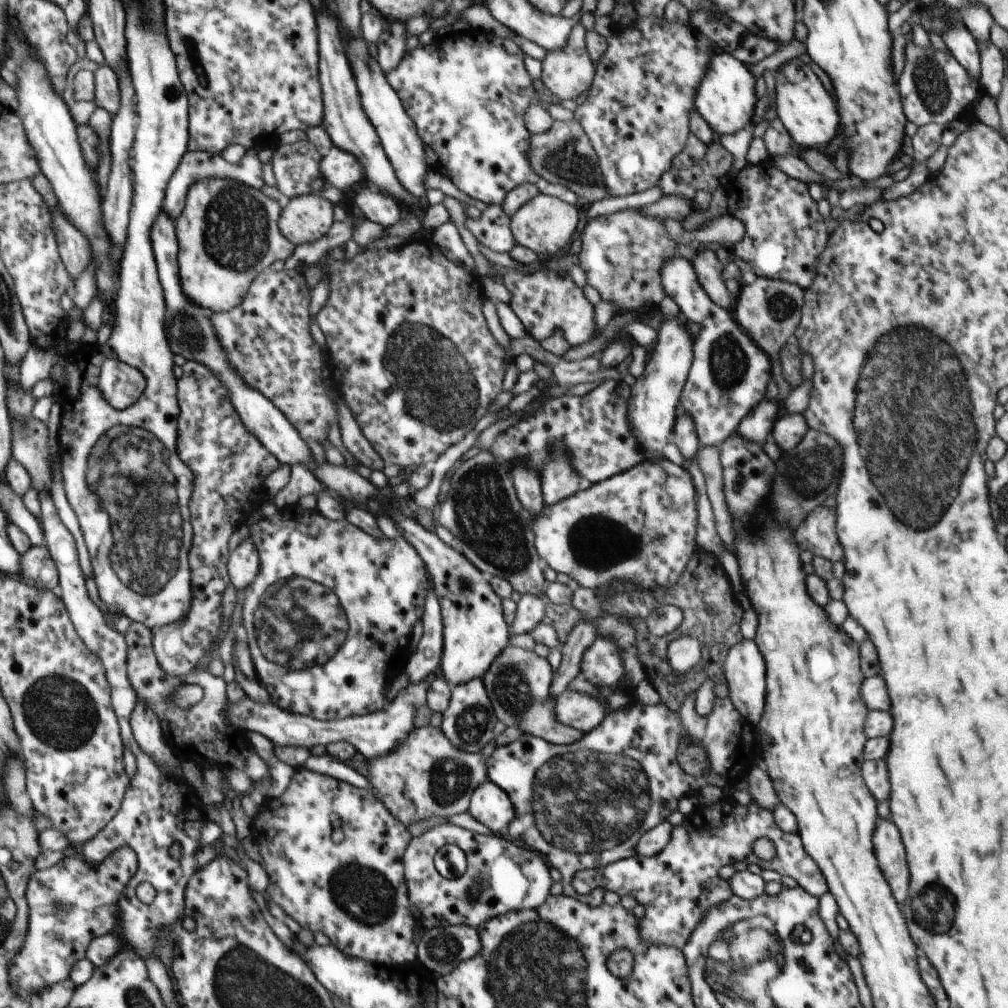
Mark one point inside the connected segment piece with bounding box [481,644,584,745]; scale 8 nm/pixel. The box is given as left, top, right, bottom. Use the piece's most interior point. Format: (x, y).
(518, 682)

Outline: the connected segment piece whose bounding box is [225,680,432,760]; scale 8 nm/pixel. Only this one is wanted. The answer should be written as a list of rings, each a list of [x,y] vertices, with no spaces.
[[[427,680],[409,684],[392,702],[387,702],[382,710],[366,716],[352,716],[352,718],[334,720],[334,722],[322,722],[312,716],[291,713],[288,710],[282,710],[272,702],[255,702],[246,695],[244,700],[240,700],[236,704],[229,702],[225,713],[230,724],[234,724],[236,728],[245,730],[246,733],[258,732],[271,740],[273,744],[312,748],[316,744],[332,744],[332,742],[344,740],[344,742],[350,742],[364,758],[374,760],[374,758],[392,754],[406,740],[406,736],[414,727],[417,707],[427,702],[431,684],[432,682]]]

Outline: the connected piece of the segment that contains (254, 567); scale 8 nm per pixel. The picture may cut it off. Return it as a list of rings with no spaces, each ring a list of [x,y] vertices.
[[[246,538],[236,547],[229,558],[229,570],[237,591],[253,584],[261,572],[261,558],[252,538]]]

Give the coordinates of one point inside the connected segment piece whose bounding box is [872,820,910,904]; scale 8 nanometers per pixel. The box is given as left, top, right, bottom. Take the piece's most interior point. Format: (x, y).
(891, 857)

